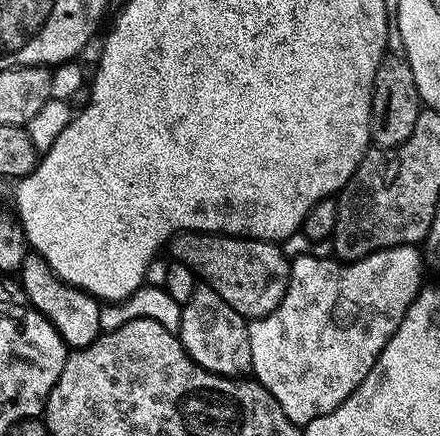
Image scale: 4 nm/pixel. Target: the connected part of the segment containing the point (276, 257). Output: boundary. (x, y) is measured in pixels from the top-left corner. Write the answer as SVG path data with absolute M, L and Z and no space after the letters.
M179 233L168 250L182 265L187 265L216 295L250 315L271 313L284 299L290 282L291 258L281 244L257 241L255 237L231 237L224 233Z

